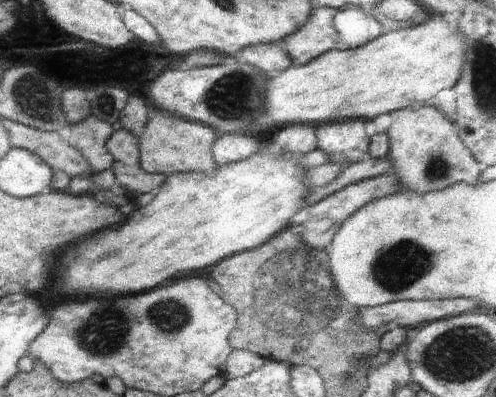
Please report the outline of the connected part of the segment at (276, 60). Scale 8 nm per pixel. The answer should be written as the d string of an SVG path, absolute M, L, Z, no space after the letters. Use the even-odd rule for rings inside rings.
M282 42L255 44L255 46L245 46L241 58L243 62L253 64L263 72L273 72L273 70L283 70L291 64L285 52Z

